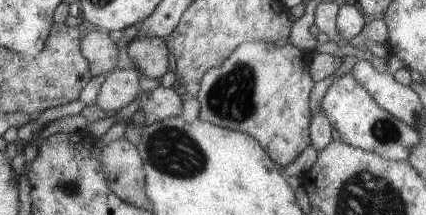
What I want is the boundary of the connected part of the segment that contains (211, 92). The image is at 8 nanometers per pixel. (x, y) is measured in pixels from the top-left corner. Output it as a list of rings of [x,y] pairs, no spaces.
[[[260,41],[242,43],[220,66],[210,69],[202,77],[196,96],[200,103],[199,119],[250,134],[268,152],[269,157],[284,169],[312,145],[309,109],[309,93],[315,83],[309,73],[312,58],[312,53],[297,49],[290,42],[284,46]]]

